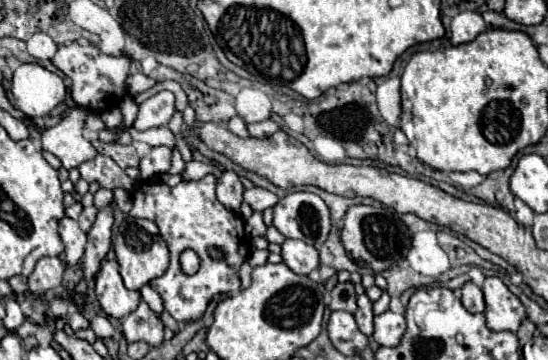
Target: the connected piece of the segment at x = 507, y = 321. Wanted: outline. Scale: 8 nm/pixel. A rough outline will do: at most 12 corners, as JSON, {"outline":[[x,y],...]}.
{"outline":[[486,277],[492,331],[516,331],[526,307],[498,277]]}

